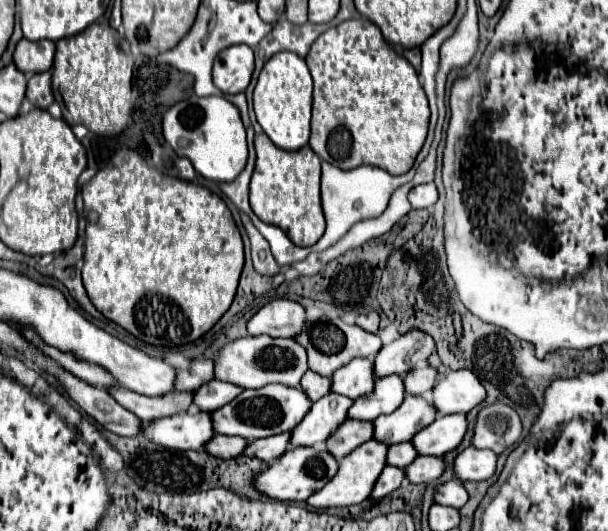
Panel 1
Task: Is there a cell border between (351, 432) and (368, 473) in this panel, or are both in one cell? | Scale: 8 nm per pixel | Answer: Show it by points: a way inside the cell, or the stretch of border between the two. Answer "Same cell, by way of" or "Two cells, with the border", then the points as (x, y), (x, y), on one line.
Two cells, with the border (339, 460), (348, 456), (361, 444), (374, 439)

